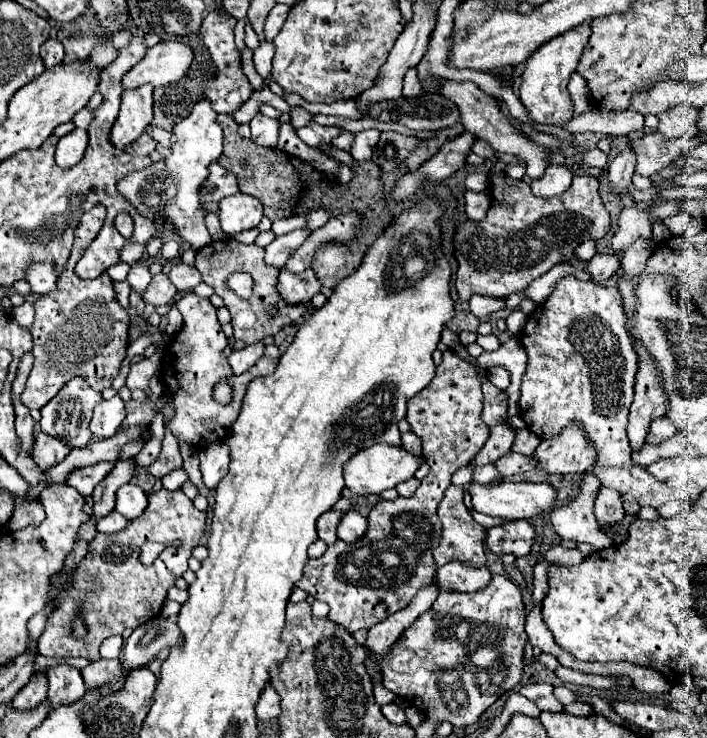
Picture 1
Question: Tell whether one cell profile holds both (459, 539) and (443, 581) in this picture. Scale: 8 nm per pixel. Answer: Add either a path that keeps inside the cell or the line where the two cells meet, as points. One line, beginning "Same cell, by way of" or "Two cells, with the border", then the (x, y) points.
Two cells, with the border (438, 568), (442, 567), (443, 565), (449, 564), (449, 561), (452, 560), (459, 560), (462, 561), (462, 564), (467, 564), (474, 567), (486, 565)

